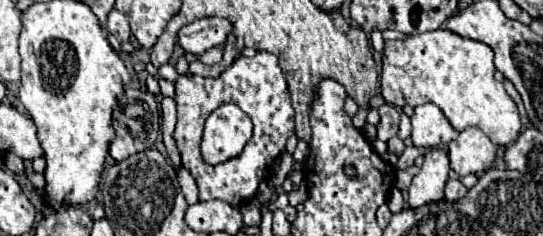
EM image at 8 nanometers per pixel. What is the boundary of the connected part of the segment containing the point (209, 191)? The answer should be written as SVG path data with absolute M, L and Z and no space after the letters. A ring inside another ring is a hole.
M256 52L252 58L236 58L232 66L226 68L218 78L182 74L176 80L174 100L178 106L174 140L182 156L182 166L190 170L198 184L200 200L224 200L230 206L240 206L242 202L252 200L260 182L272 178L272 164L284 152L286 140L294 134L294 108L278 56L272 52ZM226 102L240 106L250 116L254 134L242 150L242 156L210 166L198 152L198 144L202 140L202 124L214 108Z

